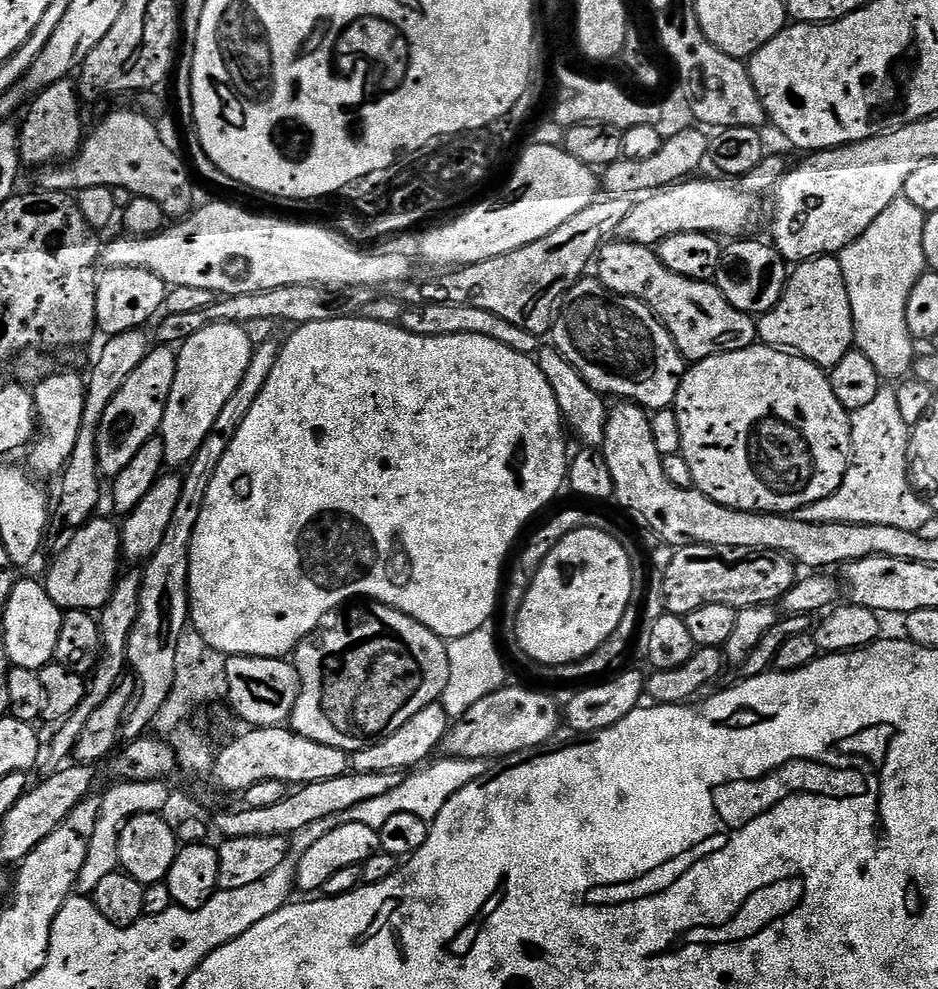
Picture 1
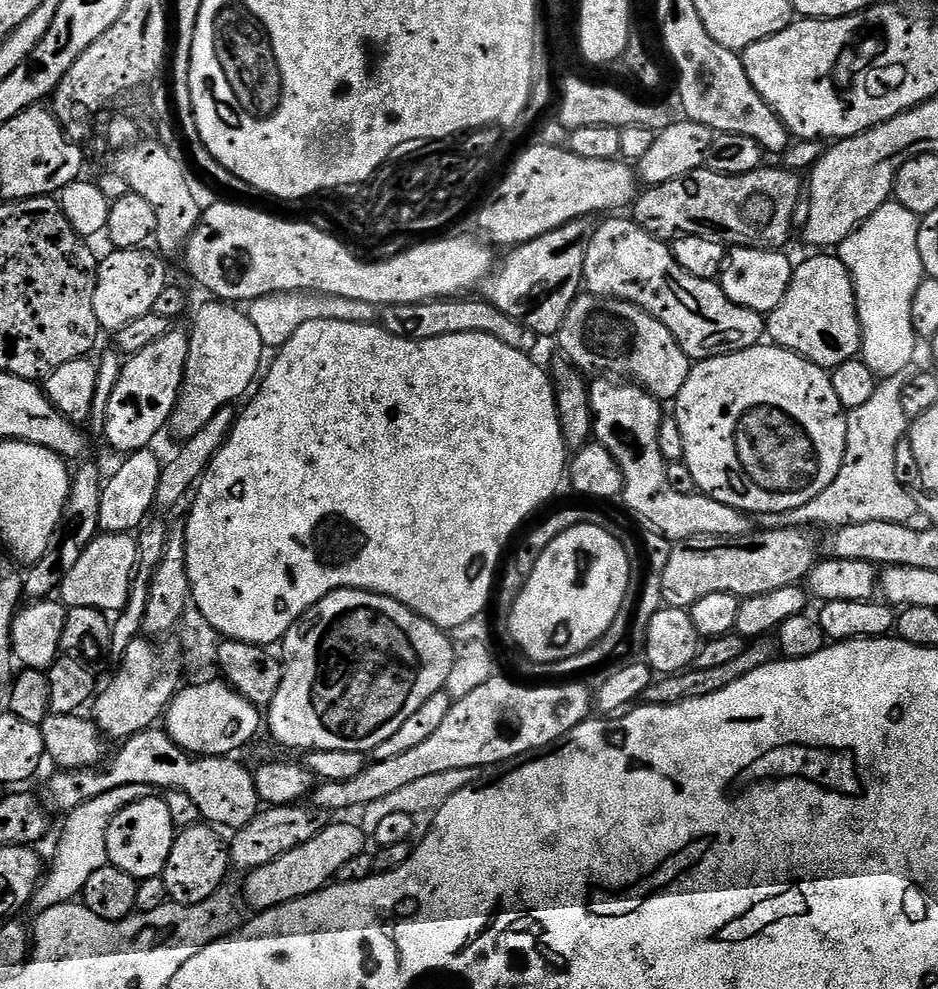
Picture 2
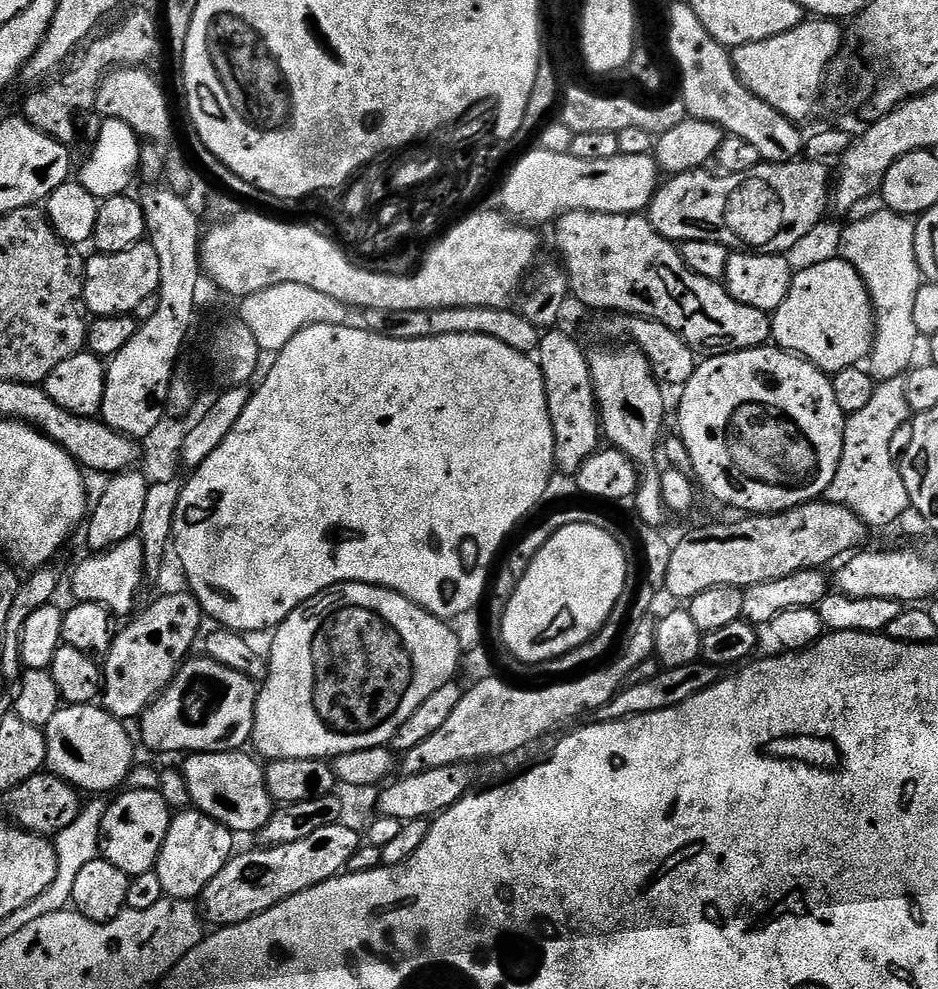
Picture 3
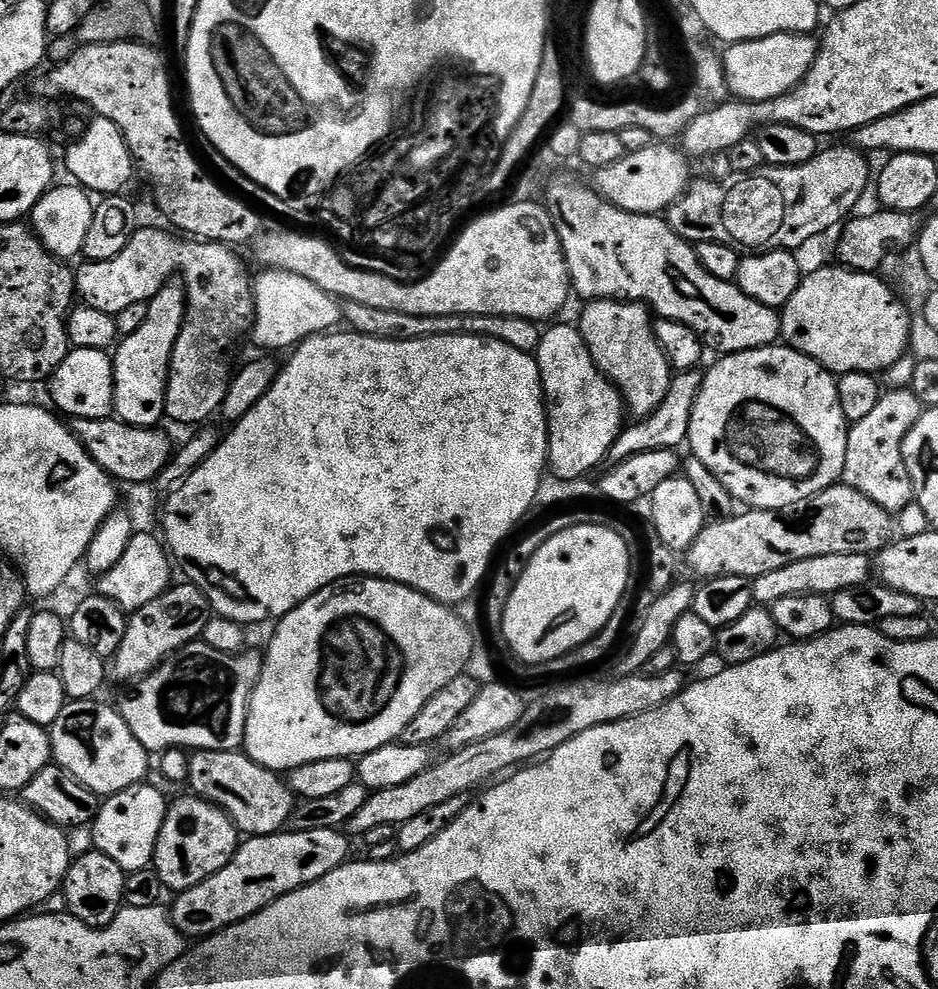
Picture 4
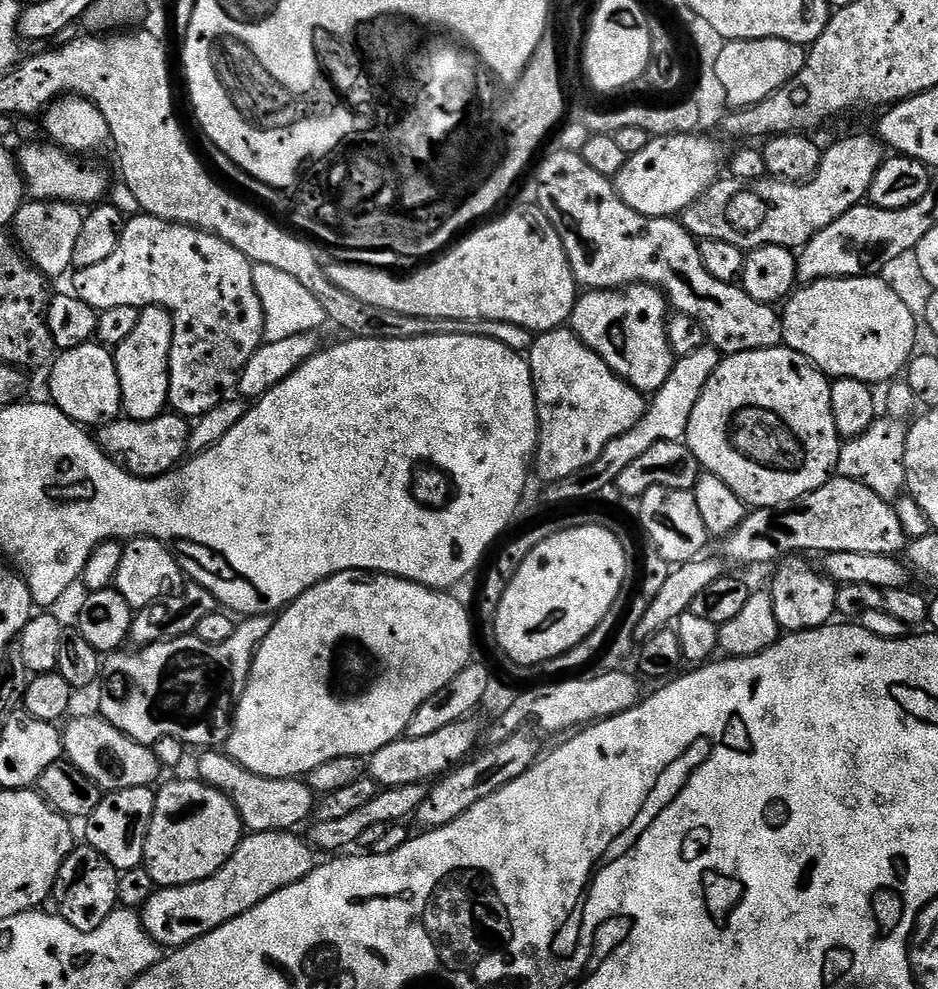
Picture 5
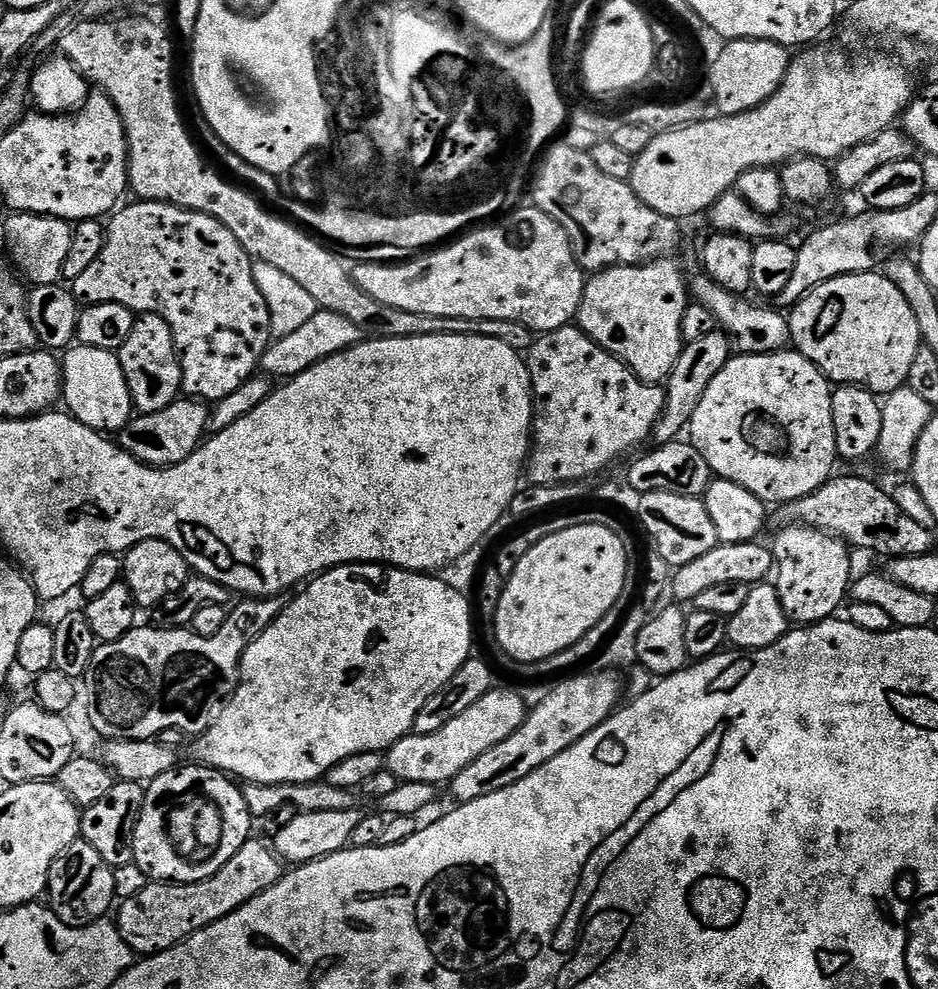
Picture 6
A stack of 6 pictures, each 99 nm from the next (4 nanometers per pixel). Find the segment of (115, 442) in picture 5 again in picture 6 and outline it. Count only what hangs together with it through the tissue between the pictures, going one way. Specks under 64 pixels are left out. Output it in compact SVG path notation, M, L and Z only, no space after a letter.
M178 398L162 410L145 412L133 418L118 433L119 447L142 464L151 464L153 468L169 468L190 458L190 454L200 447L208 432L209 411L207 403L195 398Z

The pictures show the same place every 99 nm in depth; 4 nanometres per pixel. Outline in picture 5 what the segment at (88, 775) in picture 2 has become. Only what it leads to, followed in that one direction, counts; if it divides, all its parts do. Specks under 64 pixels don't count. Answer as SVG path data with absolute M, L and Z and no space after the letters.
M204 750L199 753L200 761L196 768L199 779L211 788L217 788L226 798L230 798L232 805L238 810L240 820L249 833L253 832L287 832L299 829L299 824L303 820L311 821L316 810L316 793L310 790L310 786L303 779L287 776L286 778L270 778L269 776L259 776L250 770L246 770L237 760L220 750Z

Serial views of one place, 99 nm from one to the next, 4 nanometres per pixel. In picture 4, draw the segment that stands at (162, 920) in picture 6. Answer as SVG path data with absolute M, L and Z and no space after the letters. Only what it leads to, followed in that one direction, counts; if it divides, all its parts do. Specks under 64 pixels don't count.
M335 828L305 832L281 830L272 836L249 836L237 848L230 863L218 870L218 874L198 882L198 886L187 888L175 897L176 901L173 902L172 908L170 907L172 924L186 938L207 938L224 928L229 928L231 924L242 922L258 914L278 898L304 888L307 884L318 882L318 878L330 874L330 870L341 868L349 859L347 839L349 840L349 837L343 831Z

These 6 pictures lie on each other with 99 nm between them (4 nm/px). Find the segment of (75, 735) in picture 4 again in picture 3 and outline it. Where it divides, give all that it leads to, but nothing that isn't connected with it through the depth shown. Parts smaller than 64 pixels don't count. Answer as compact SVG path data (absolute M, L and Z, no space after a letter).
M99 703L90 704L70 704L61 706L50 718L47 729L44 732L44 741L48 751L47 767L56 776L62 777L67 784L72 784L81 793L104 794L111 788L119 789L124 779L128 776L128 771L132 768L132 740L128 737L128 732L121 721L116 720Z

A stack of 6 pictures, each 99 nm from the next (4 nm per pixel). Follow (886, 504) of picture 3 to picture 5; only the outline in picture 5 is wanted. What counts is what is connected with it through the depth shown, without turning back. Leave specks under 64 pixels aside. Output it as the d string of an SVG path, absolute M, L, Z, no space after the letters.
M877 418L861 436L843 441L836 463L839 475L862 482L883 500L895 501L905 491L904 451L908 441L908 428L903 419Z

